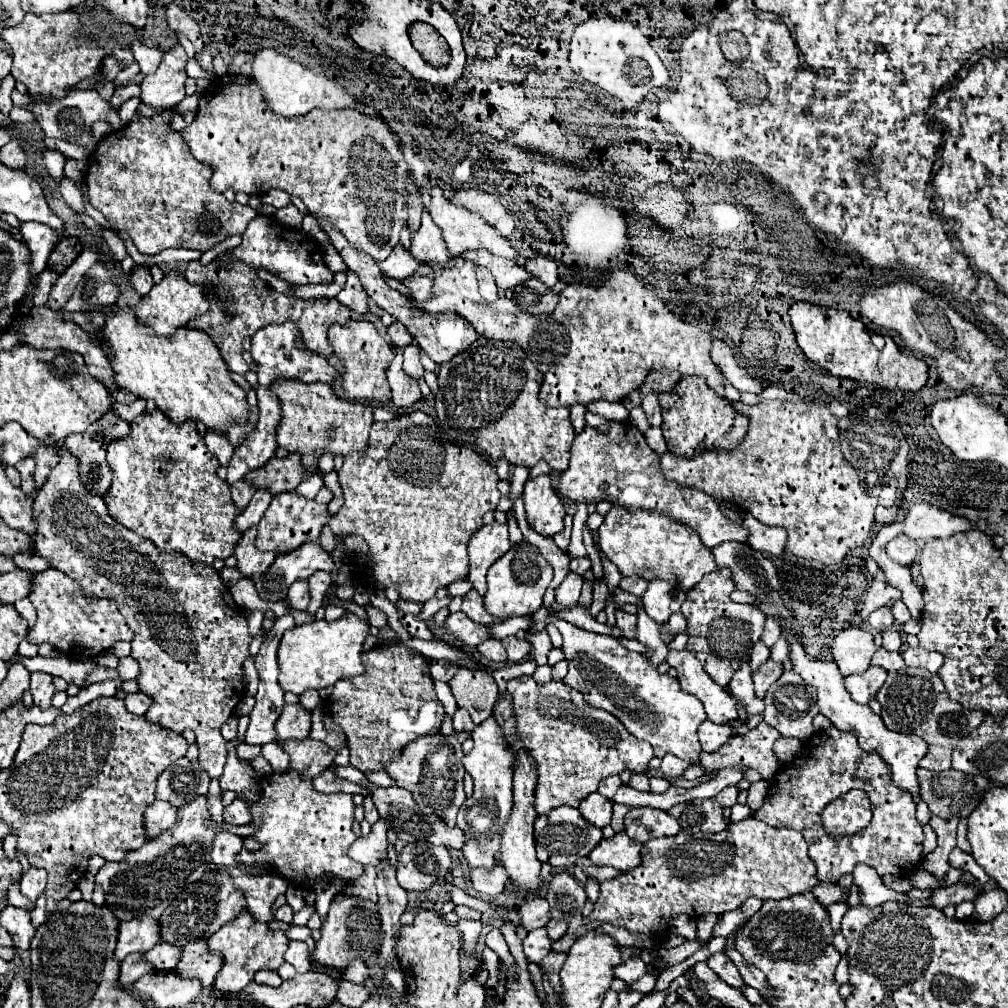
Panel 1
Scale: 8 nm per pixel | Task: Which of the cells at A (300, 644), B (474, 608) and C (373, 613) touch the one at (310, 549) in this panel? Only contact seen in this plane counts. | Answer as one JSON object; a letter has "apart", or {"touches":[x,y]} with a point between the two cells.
{"A":"apart","B":"apart","C":"apart"}

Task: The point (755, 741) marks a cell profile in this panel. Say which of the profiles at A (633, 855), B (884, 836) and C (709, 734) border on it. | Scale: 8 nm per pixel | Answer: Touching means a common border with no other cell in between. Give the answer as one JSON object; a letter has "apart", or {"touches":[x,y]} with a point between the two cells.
{"A":"apart","B":{"touches":[776,772]},"C":{"touches":[716,750]}}

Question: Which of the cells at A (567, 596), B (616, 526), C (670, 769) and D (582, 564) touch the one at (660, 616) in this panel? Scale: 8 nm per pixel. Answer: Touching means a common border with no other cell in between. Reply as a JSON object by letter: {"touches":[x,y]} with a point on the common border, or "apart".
{"A":"apart","B":{"touches":[664,581]},"C":"apart","D":"apart"}

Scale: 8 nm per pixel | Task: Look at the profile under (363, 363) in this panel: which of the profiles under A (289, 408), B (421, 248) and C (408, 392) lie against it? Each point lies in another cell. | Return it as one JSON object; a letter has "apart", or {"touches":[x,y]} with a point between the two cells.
{"A":{"touches":[354,399]},"B":"apart","C":{"touches":[386,376]}}

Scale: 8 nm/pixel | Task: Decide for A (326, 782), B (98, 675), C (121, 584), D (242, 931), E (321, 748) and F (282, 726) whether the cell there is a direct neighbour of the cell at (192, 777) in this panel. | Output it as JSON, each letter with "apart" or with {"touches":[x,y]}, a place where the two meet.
{"A":"apart","B":"apart","C":{"touches":[204,769]},"D":"apart","E":"apart","F":"apart"}

